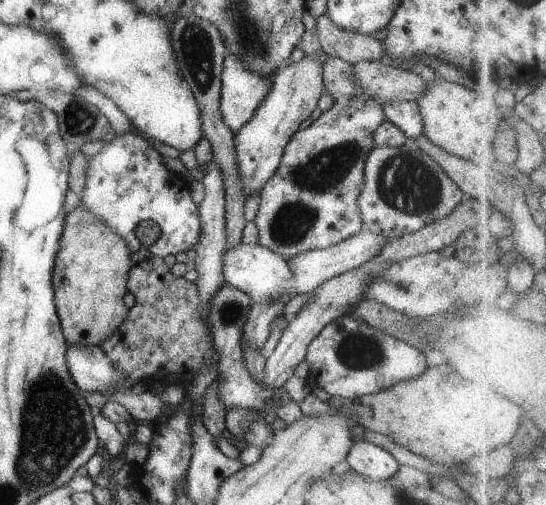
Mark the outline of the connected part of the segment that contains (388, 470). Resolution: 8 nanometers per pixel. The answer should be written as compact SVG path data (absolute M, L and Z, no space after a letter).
M355 439L346 461L354 472L375 481L390 480L399 470L397 460L389 452L360 439Z

